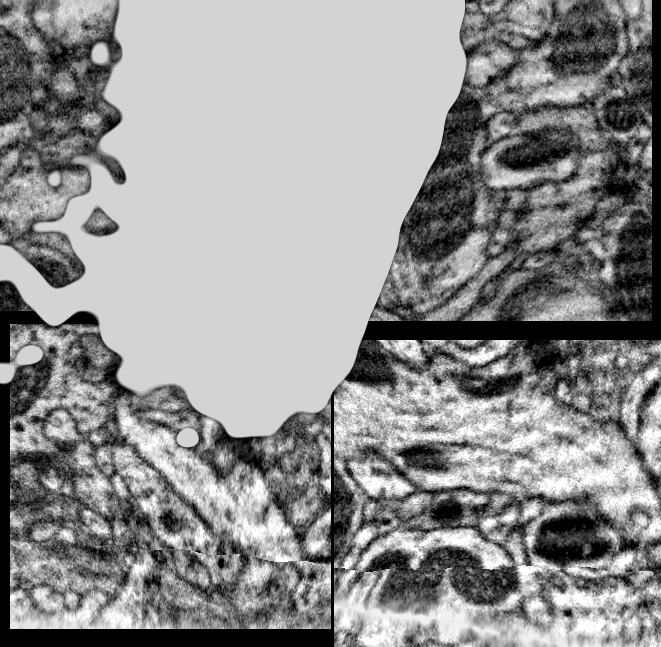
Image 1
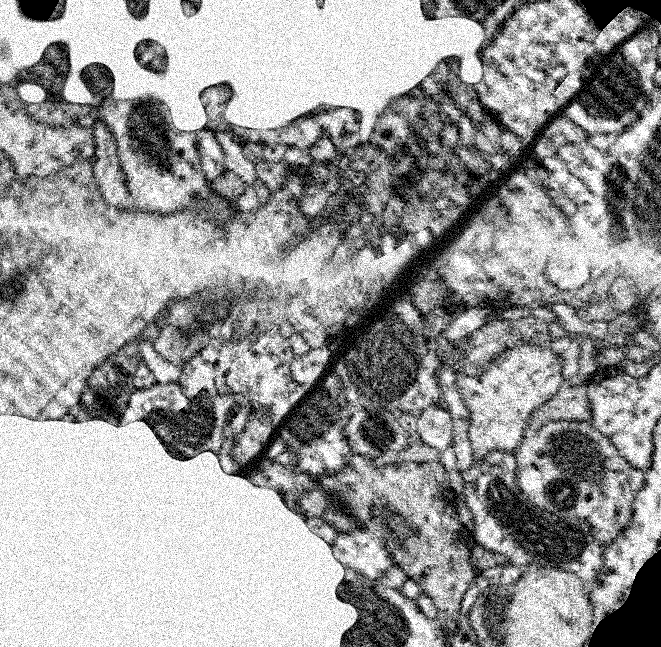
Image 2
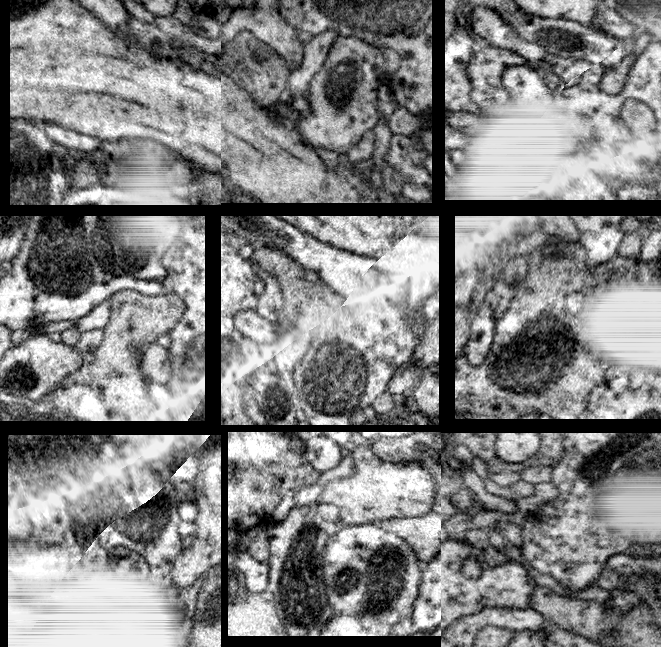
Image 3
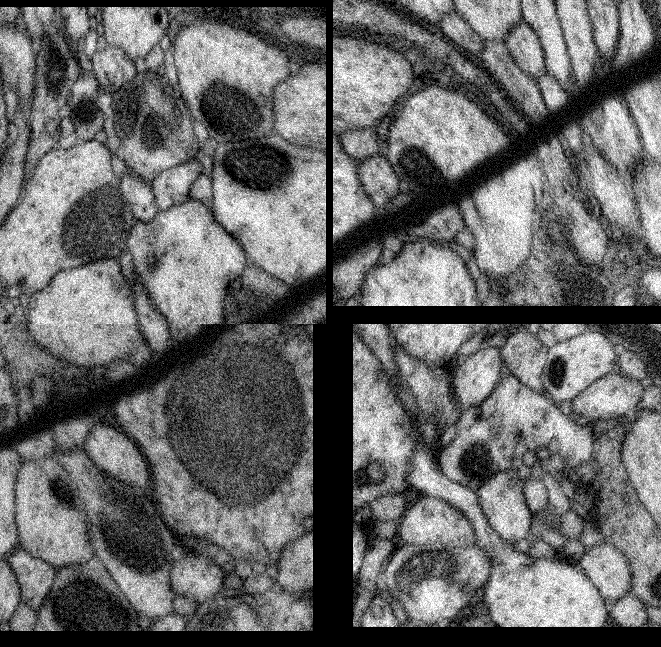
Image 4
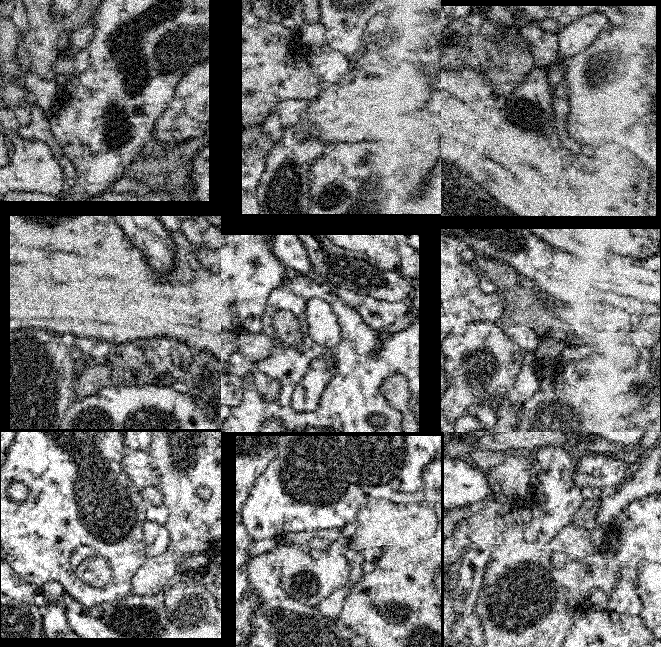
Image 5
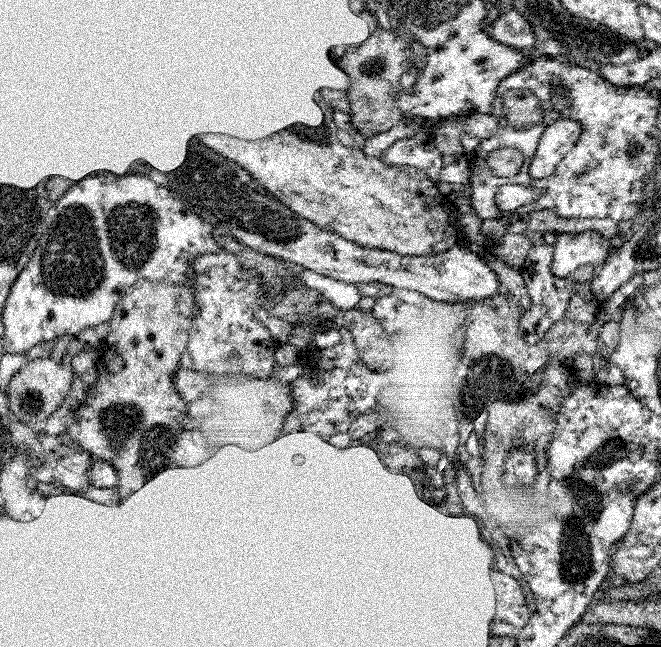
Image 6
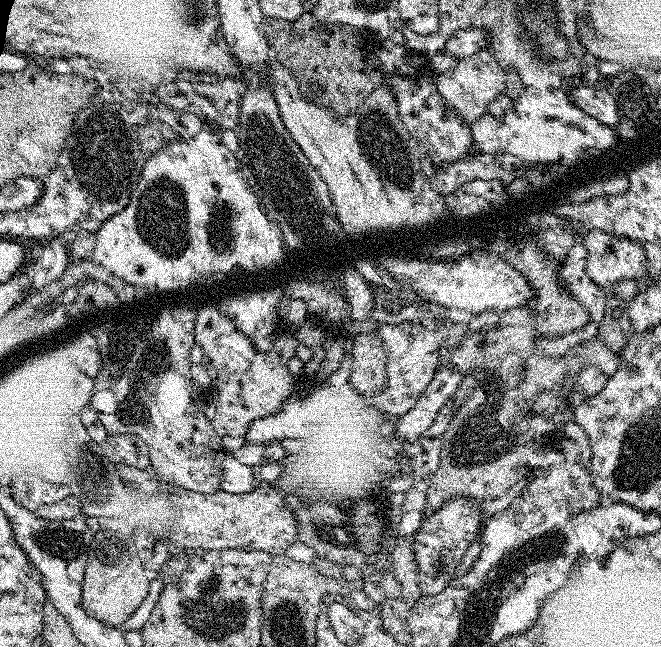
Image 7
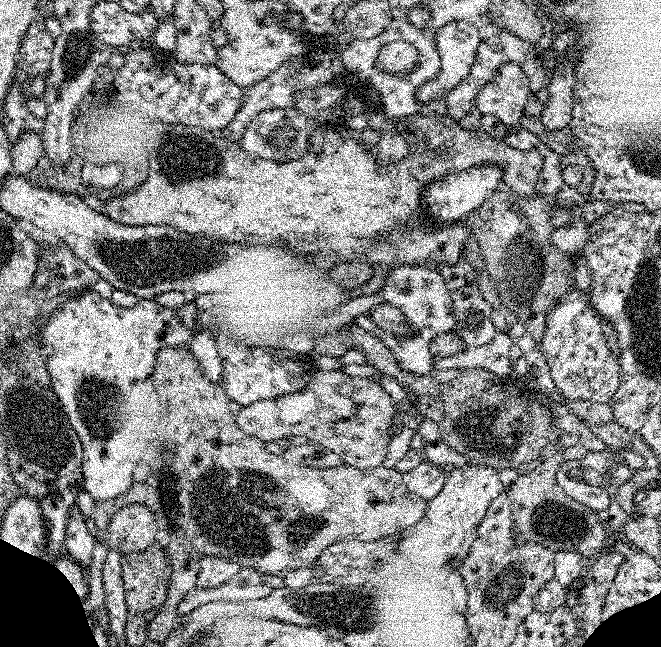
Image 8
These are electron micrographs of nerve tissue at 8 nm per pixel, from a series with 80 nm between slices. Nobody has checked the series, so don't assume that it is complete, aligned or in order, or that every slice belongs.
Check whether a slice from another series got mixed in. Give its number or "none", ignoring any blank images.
4

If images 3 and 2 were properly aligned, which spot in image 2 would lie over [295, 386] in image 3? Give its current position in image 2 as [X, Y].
[366, 402]

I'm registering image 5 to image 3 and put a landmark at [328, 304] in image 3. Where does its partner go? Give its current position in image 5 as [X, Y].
[557, 309]

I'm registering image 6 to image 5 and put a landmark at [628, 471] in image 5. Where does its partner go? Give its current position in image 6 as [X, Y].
[613, 250]

